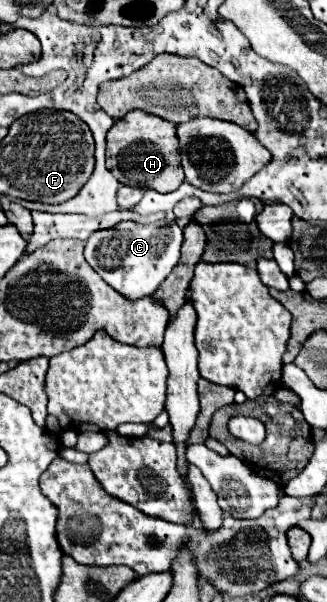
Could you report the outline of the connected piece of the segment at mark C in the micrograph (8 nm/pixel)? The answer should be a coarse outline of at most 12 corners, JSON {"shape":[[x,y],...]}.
{"shape":[[122,221],[86,241],[88,265],[128,299],[180,261],[176,221]]}

